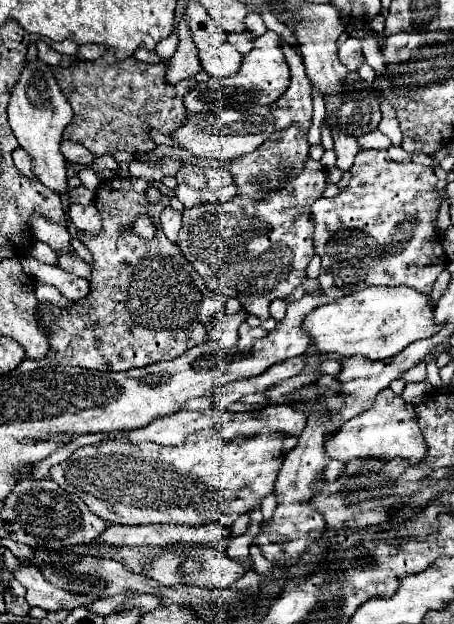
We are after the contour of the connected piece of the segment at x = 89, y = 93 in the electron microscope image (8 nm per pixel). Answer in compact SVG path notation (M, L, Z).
M106 51L94 61L76 61L66 67L50 67L56 83L74 111L72 121L64 129L64 139L82 143L94 155L116 151L144 153L156 149L150 129L172 135L178 127L182 127L188 117L184 95L196 87L194 79L186 79L176 87L168 87L168 83L164 83L166 65L168 63L164 61L158 65L148 65L136 57L118 61L112 51Z

